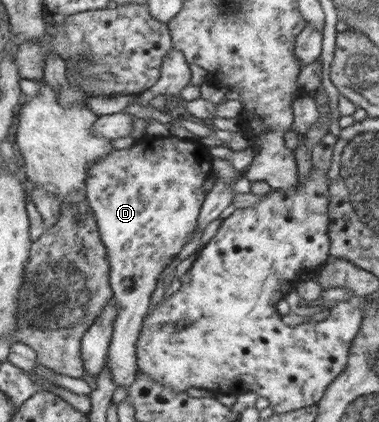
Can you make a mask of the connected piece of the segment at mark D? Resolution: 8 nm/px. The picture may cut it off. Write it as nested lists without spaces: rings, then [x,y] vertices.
[[[145,135],[128,149],[115,151],[91,166],[86,201],[97,218],[103,243],[109,251],[111,286],[119,308],[108,358],[118,386],[129,388],[138,377],[138,341],[145,313],[151,305],[151,295],[157,290],[159,277],[165,271],[165,267],[177,257],[177,253],[181,253],[183,245],[190,241],[206,203],[203,187],[207,177],[213,175],[213,158],[207,151],[197,151],[195,147],[204,145],[199,145],[197,139],[181,141],[176,136],[161,138]]]

